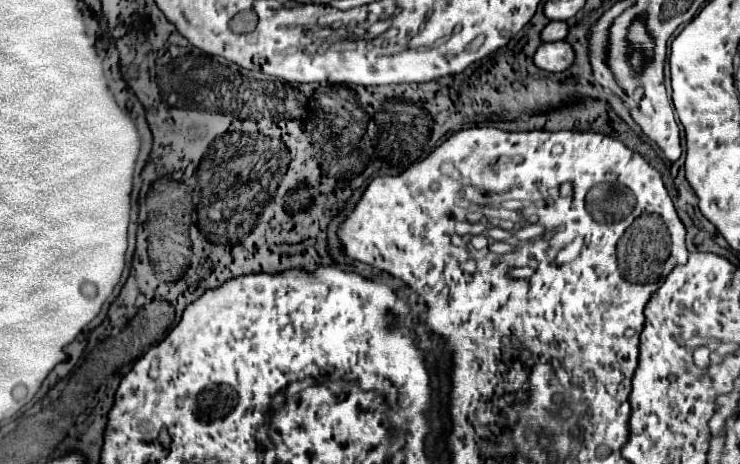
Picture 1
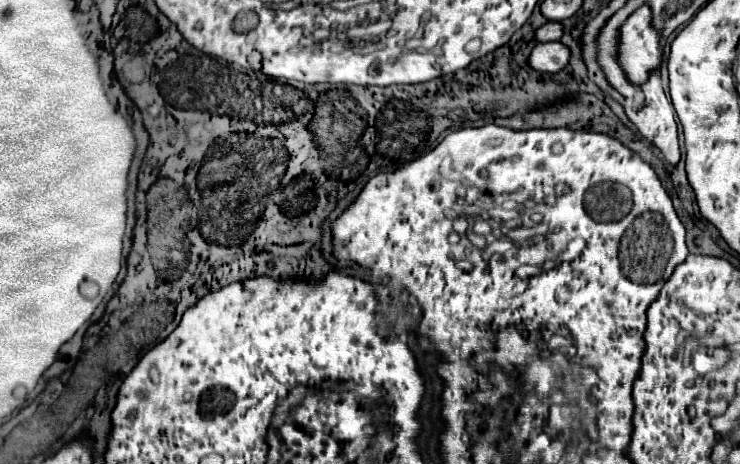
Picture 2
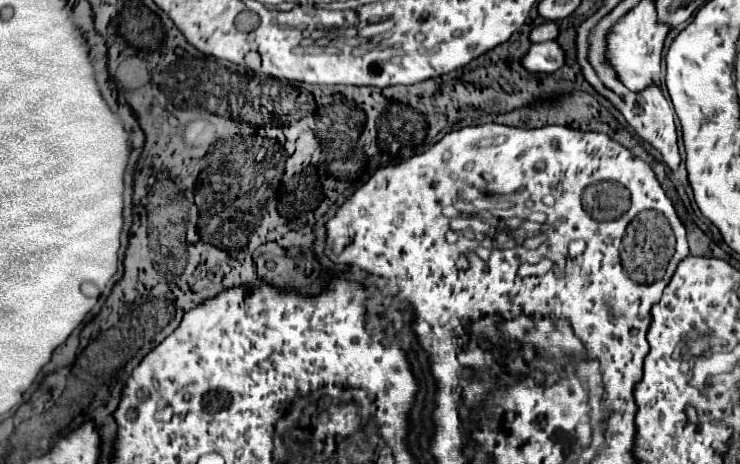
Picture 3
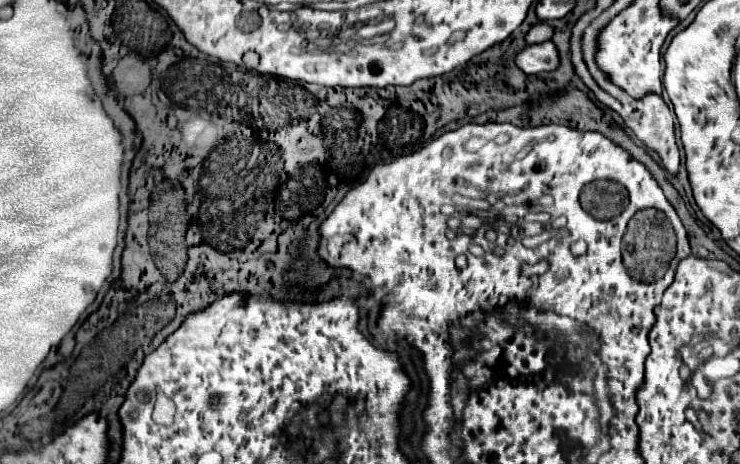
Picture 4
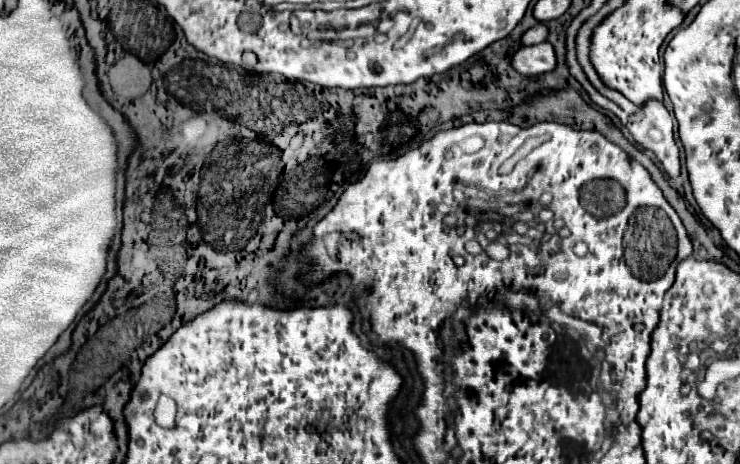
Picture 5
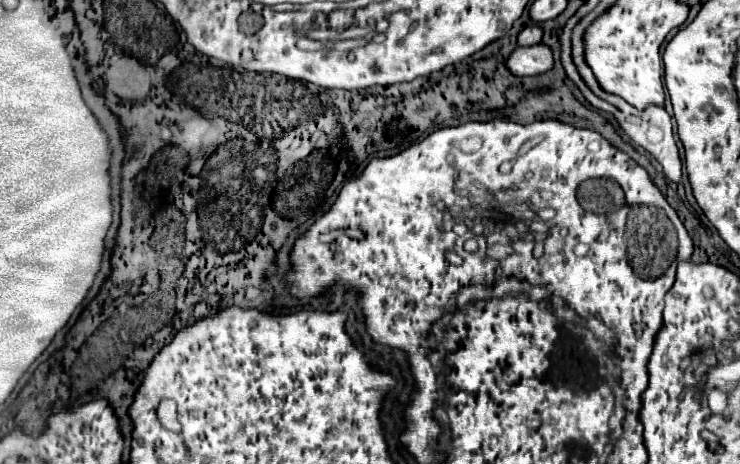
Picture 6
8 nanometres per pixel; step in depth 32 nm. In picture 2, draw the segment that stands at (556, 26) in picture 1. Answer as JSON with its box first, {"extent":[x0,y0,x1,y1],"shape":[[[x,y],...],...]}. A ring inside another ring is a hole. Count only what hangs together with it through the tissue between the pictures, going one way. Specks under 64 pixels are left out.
{"extent":[536,22,564,42],"shape":[[[546,22],[540,30],[536,30],[536,40],[538,42],[560,40],[562,36],[564,36],[564,26],[560,22]]]}

